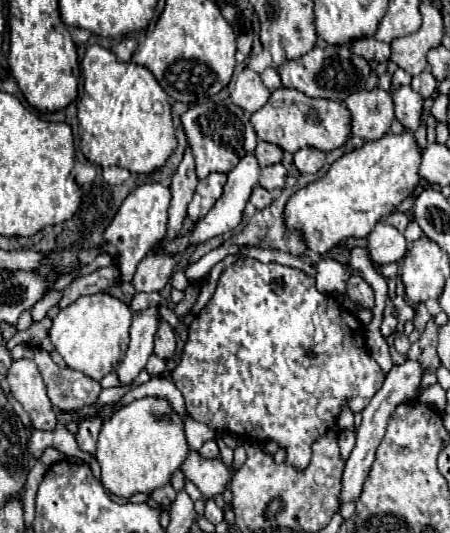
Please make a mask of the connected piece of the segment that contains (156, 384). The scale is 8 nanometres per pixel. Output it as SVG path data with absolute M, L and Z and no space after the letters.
M151 377L149 383L143 383L143 385L139 385L139 387L133 387L129 393L125 393L125 395L115 403L115 407L121 409L121 407L129 405L131 401L141 399L141 397L147 397L147 395L165 397L165 399L175 407L175 411L177 411L181 417L185 415L185 399L183 399L183 395L179 393L179 389L177 389L171 381L161 379L161 377Z

